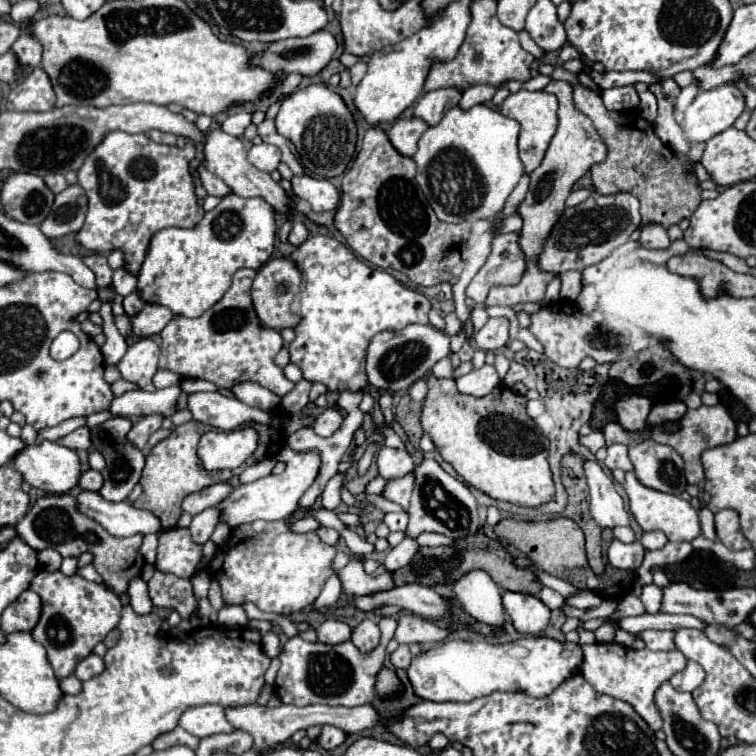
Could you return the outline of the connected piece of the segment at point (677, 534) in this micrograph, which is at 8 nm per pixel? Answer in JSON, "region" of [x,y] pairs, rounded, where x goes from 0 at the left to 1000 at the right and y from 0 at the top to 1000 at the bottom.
{"region":[[[828,624],[828,638],[825,638],[828,653],[833,659],[833,675],[841,685],[841,690],[849,696],[852,704],[857,701],[876,701],[886,717],[913,717],[926,706],[926,688],[923,688],[923,675],[915,672],[913,664],[902,661],[899,656],[870,651],[862,646],[854,646],[844,638],[844,632],[836,624]]]}

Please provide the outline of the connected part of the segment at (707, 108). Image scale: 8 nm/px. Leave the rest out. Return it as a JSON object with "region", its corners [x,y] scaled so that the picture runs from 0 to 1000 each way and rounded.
{"region":[[[955,111],[942,119],[926,119],[907,143],[902,172],[910,188],[934,188],[963,172],[984,148],[984,127],[971,111]]]}

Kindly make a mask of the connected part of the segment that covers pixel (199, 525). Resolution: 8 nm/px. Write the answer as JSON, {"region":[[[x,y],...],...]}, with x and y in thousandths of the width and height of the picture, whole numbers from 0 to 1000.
{"region":[[[275,672],[265,680],[259,680],[254,685],[254,693],[251,693],[251,706],[254,706],[254,717],[257,720],[270,720],[275,717],[275,712],[280,709],[283,698],[288,693],[288,675],[286,672]]]}

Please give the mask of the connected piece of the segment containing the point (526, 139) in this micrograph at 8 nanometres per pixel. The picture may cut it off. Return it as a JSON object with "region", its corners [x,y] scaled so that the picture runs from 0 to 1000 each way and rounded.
{"region":[[[688,119],[683,124],[675,124],[667,138],[661,140],[661,148],[672,156],[680,156],[688,161],[690,172],[688,172],[688,183],[685,183],[685,198],[688,198],[688,212],[693,217],[696,230],[704,230],[704,225],[709,225],[725,198],[725,190],[730,185],[730,180],[735,177],[735,167],[738,167],[738,130],[733,124],[722,124],[722,122],[698,122],[698,119]]]}

